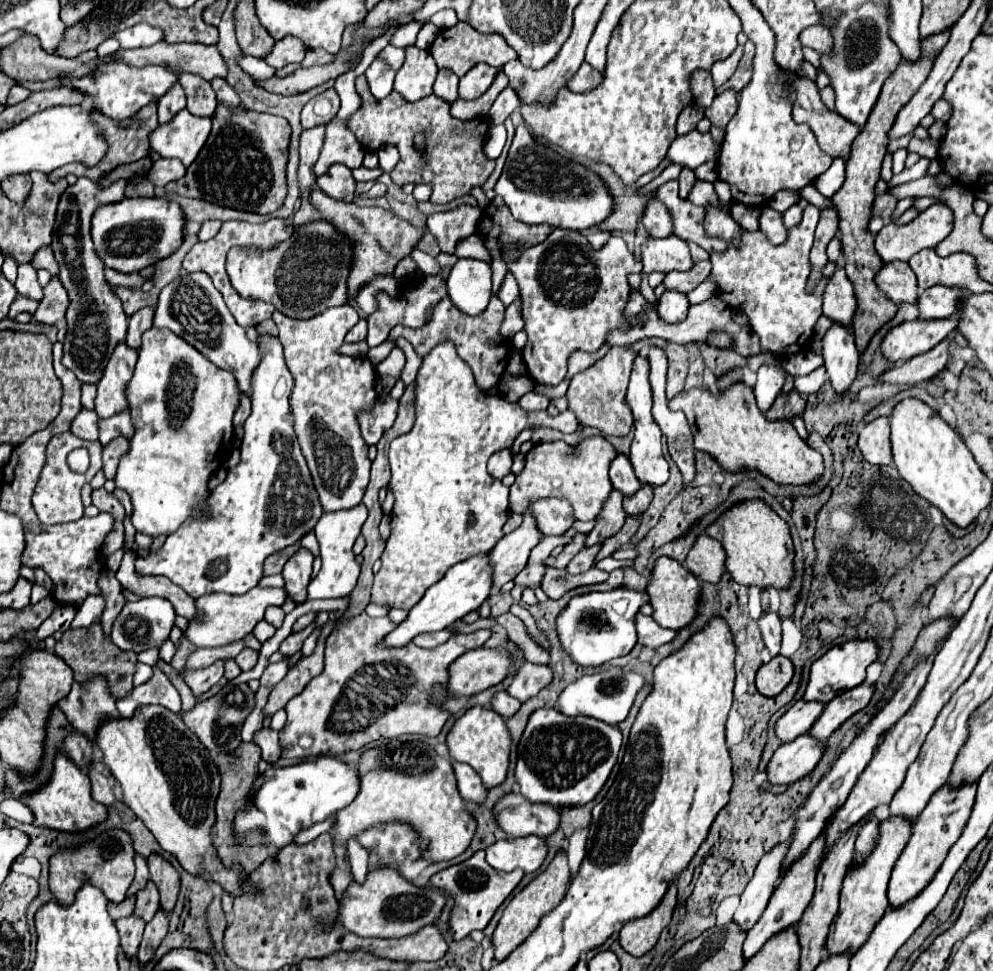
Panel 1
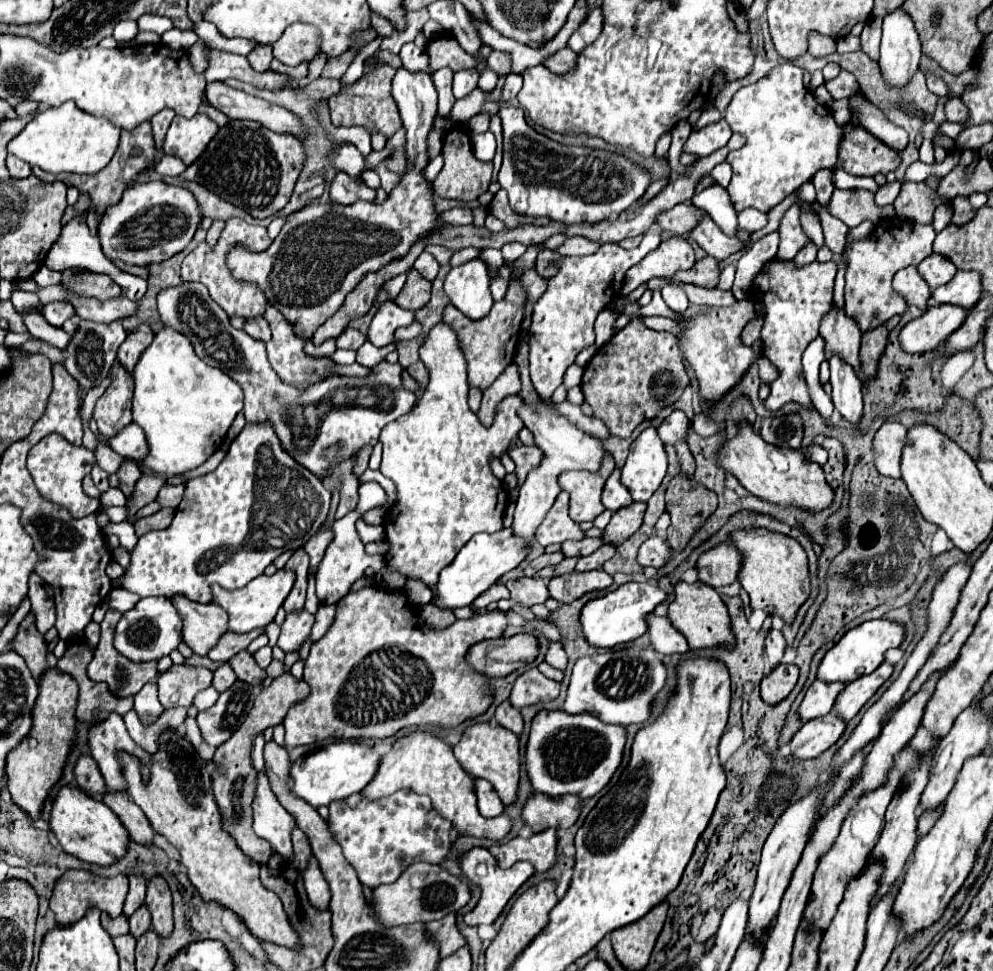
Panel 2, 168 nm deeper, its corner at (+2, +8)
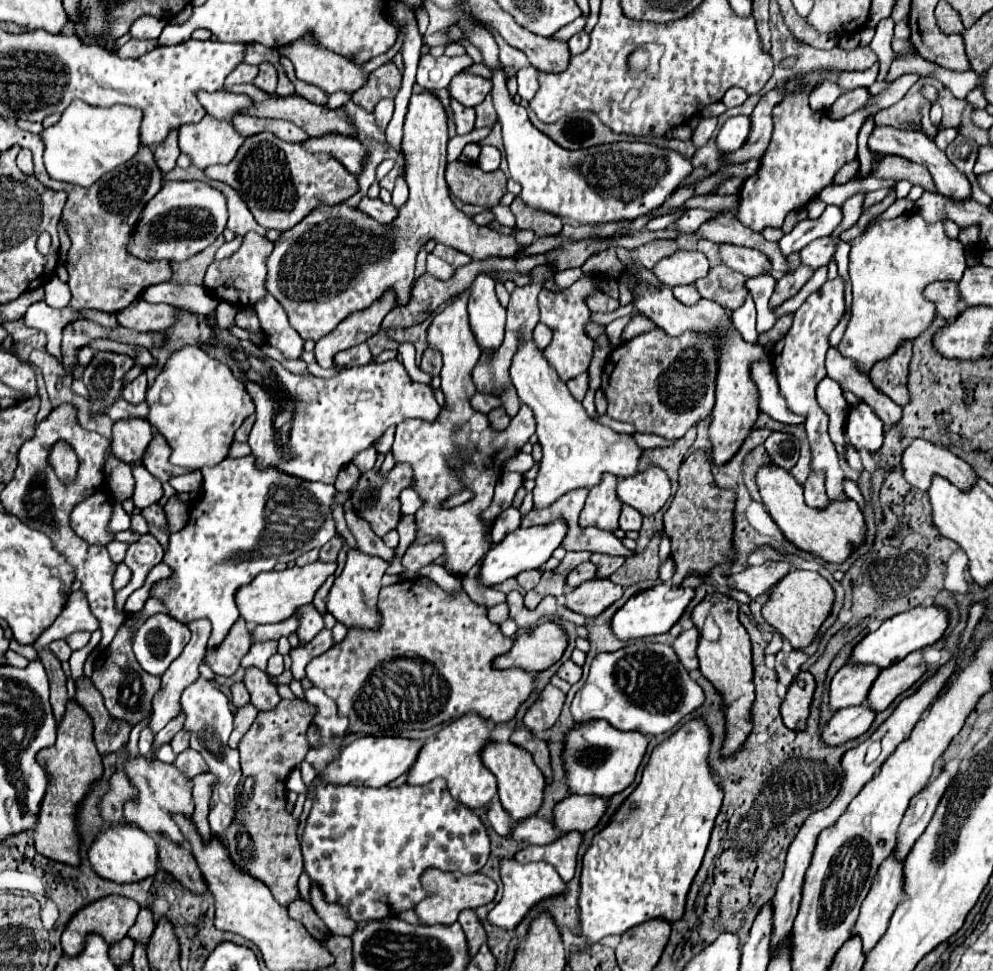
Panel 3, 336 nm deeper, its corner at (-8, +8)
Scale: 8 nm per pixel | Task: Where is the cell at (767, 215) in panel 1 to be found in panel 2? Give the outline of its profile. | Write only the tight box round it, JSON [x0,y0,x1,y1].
[778,205,808,259]

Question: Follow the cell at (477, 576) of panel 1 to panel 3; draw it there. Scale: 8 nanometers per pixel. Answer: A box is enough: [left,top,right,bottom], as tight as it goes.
[480,519,568,585]

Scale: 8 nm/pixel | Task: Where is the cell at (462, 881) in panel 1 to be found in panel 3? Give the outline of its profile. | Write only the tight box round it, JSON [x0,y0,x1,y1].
[488,859,566,929]

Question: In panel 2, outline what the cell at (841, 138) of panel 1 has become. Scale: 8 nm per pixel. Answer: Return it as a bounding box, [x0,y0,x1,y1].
[838,123,900,177]

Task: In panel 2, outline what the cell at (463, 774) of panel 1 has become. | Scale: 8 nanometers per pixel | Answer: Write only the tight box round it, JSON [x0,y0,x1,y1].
[474,777,504,817]

